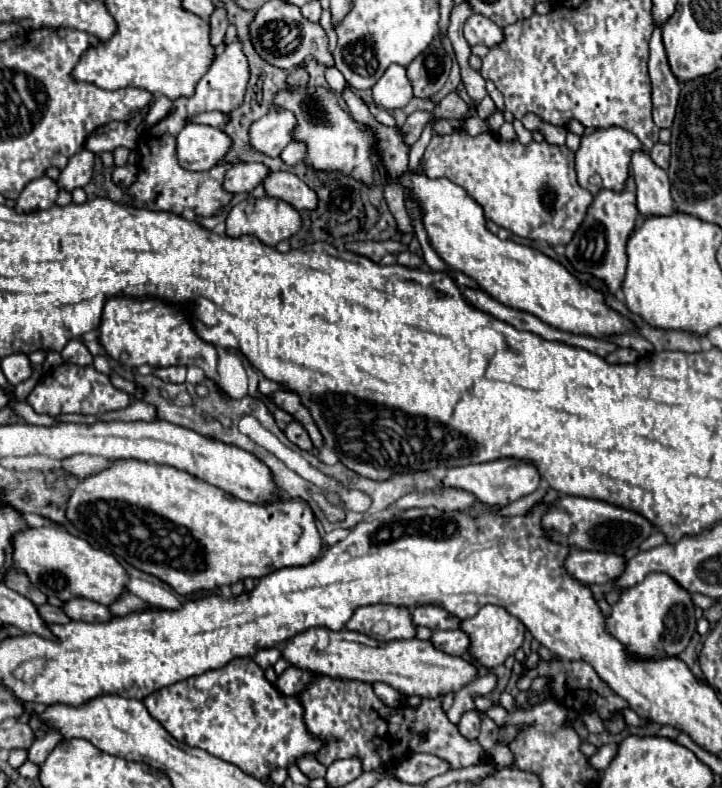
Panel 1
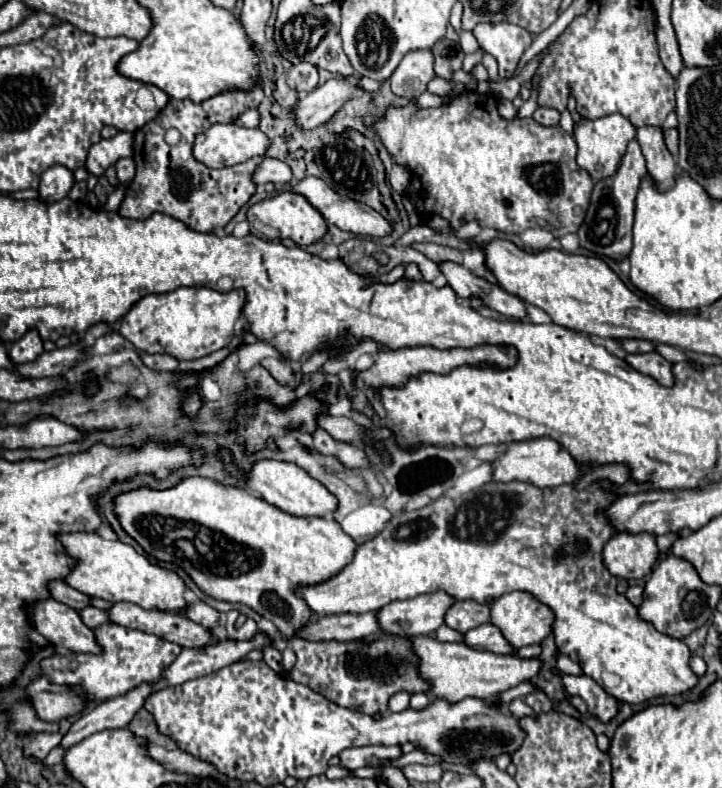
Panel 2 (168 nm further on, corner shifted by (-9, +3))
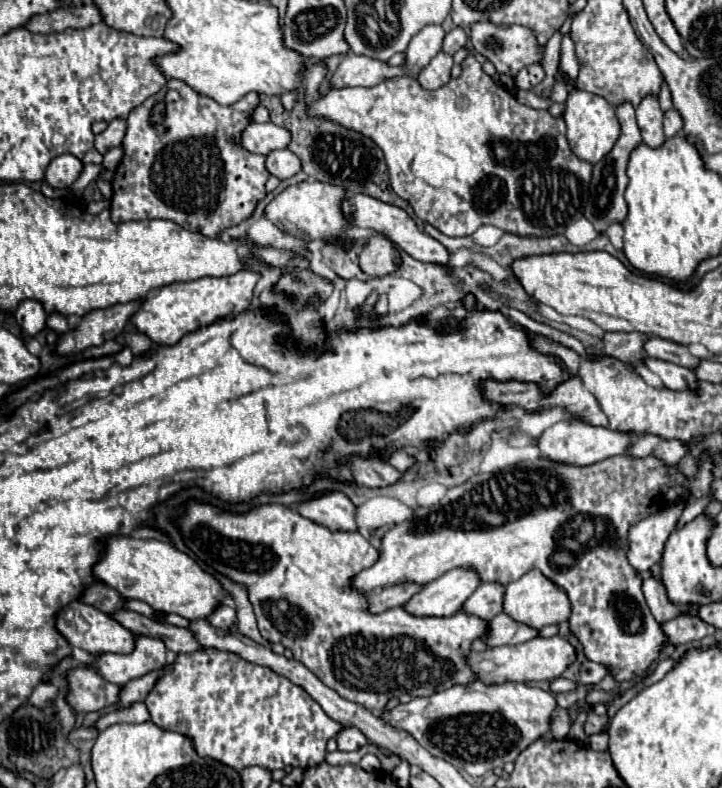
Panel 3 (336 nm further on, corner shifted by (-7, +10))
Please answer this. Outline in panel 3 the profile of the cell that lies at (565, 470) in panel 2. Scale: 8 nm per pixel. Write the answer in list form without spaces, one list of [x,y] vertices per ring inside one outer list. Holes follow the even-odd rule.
[[[568,418],[568,420],[556,422],[554,426],[546,428],[538,436],[536,446],[540,448],[542,458],[570,464],[570,466],[590,466],[600,460],[606,460],[606,458],[612,458],[618,454],[626,454],[630,442],[632,442],[632,436],[628,436],[628,434],[618,434],[618,432],[606,430],[602,426],[586,426],[586,422],[582,422],[582,420]]]

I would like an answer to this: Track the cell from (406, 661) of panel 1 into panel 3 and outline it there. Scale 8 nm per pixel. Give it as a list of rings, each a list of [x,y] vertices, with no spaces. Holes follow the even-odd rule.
[[[532,638],[530,642],[516,644],[516,646],[496,646],[486,648],[484,652],[470,652],[466,656],[466,664],[476,674],[476,678],[484,684],[506,684],[506,682],[540,682],[540,680],[554,680],[558,678],[568,664],[574,660],[574,648],[562,638]]]

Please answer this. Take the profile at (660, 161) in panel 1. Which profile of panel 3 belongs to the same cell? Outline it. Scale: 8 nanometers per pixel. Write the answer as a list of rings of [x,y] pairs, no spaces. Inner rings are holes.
[[[672,108],[664,114],[664,134],[666,134],[666,138],[674,138],[676,134],[680,134],[680,130],[682,130],[682,118]]]

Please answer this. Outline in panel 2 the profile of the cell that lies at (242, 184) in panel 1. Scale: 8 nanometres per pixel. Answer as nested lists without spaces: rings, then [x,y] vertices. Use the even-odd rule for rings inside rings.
[[[264,157],[264,161],[258,165],[256,173],[254,173],[254,181],[258,185],[264,185],[268,181],[272,183],[288,183],[292,179],[292,169],[280,161],[280,159],[272,159],[272,157]]]

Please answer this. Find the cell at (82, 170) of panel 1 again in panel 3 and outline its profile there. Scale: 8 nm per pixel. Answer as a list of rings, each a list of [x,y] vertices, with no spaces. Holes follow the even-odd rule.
[[[122,118],[112,120],[112,122],[108,124],[108,128],[96,136],[94,148],[96,148],[100,154],[104,154],[104,152],[110,150],[110,148],[122,146],[124,132],[126,132],[126,120],[122,120]]]

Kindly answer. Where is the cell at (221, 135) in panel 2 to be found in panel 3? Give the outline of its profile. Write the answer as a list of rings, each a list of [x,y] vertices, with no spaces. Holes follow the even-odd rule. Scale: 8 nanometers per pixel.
[[[250,122],[240,134],[240,146],[254,154],[268,154],[272,150],[286,148],[288,142],[290,142],[290,132],[272,122],[266,124]]]

